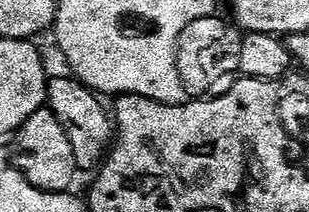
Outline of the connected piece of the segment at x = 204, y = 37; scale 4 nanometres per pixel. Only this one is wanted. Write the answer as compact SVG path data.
M221 16L205 17L190 23L177 39L177 71L186 94L193 100L207 100L226 94L238 79L239 51L242 35L232 30L230 41L220 38L228 27Z

